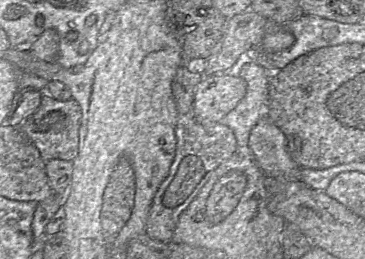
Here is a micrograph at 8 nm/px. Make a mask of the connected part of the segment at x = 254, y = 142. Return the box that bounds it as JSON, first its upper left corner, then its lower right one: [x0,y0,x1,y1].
[249,116,301,181]

